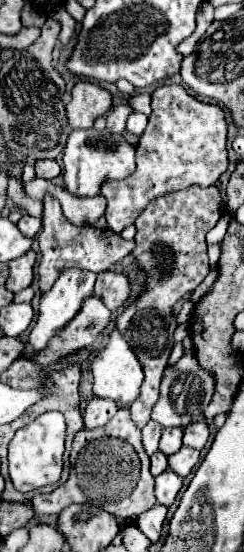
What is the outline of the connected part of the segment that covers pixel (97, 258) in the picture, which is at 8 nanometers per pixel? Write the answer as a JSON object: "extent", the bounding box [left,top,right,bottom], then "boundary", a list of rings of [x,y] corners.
{"extent":[38,193,134,291],"boundary":[[[50,193],[44,195],[42,205],[44,205],[42,231],[38,233],[40,255],[42,255],[40,265],[38,265],[38,273],[40,273],[40,289],[42,291],[48,291],[54,285],[54,281],[58,279],[60,271],[64,271],[64,269],[80,267],[80,269],[88,269],[88,271],[94,271],[94,273],[106,271],[114,263],[118,263],[120,259],[130,255],[130,251],[134,249],[134,241],[124,241],[118,233],[114,233],[110,229],[102,229],[98,225],[94,225],[94,227],[74,227],[62,215],[58,199],[54,199],[54,195],[50,195]]]}

